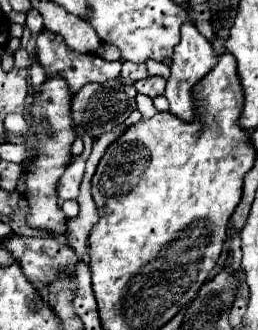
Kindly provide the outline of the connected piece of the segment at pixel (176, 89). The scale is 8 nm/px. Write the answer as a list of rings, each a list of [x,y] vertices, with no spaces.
[[[192,21],[182,25],[182,41],[174,49],[174,59],[172,59],[172,69],[170,69],[170,79],[166,83],[166,99],[170,101],[170,113],[176,115],[178,119],[190,122],[196,117],[195,99],[192,95],[192,87],[212,71],[216,65],[218,57],[212,51],[212,45],[206,37],[198,33],[198,29],[192,25]]]

